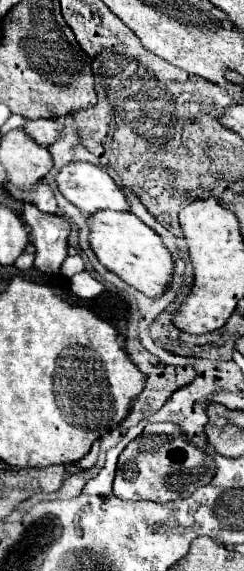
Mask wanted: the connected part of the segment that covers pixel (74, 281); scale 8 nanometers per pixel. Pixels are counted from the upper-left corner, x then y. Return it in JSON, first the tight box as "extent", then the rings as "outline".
{"extent":[70,271,104,299],"outline":[[[82,271],[70,279],[70,289],[80,299],[94,299],[104,291],[102,283],[96,281],[92,275],[88,275],[86,271]]]}

